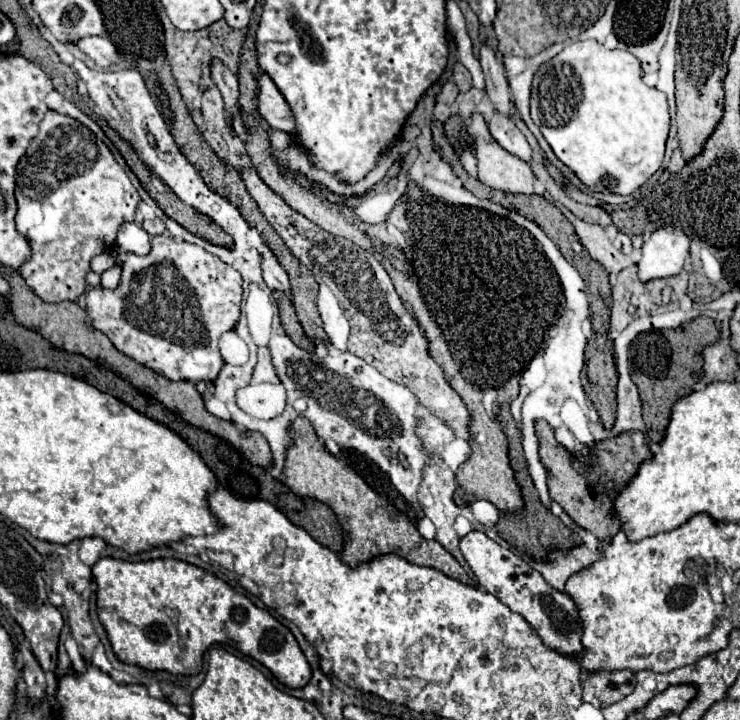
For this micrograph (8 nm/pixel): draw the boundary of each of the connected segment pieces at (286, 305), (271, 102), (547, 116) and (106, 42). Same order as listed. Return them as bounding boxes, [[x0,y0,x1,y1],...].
[[273,292,315,352],[257,74,295,132],[531,40,671,196],[75,36,119,68]]

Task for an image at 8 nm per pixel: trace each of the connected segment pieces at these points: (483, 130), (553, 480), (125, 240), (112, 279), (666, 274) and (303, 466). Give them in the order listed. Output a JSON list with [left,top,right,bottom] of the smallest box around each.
[[469,114,535,194],[537,422,653,544],[115,222,151,256],[101,266,121,290],[639,230,689,282],[285,416,475,586]]

